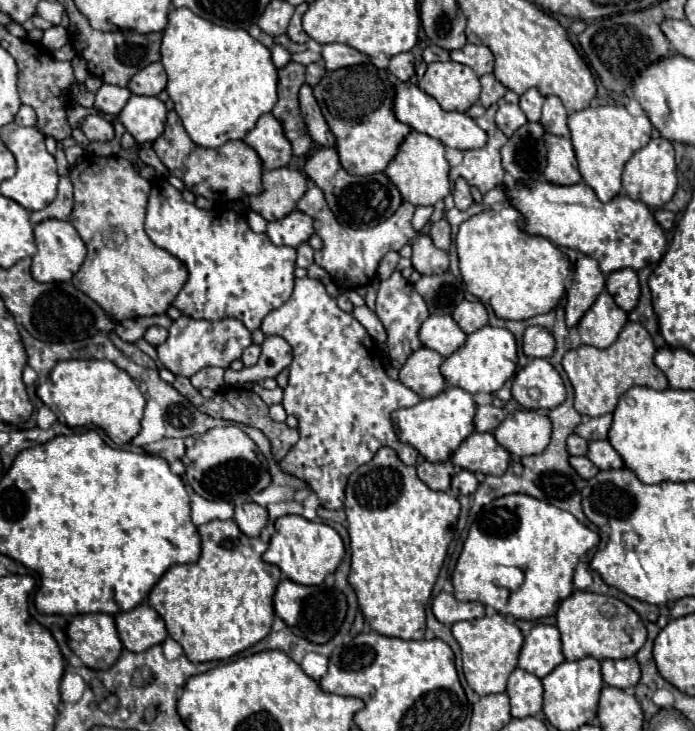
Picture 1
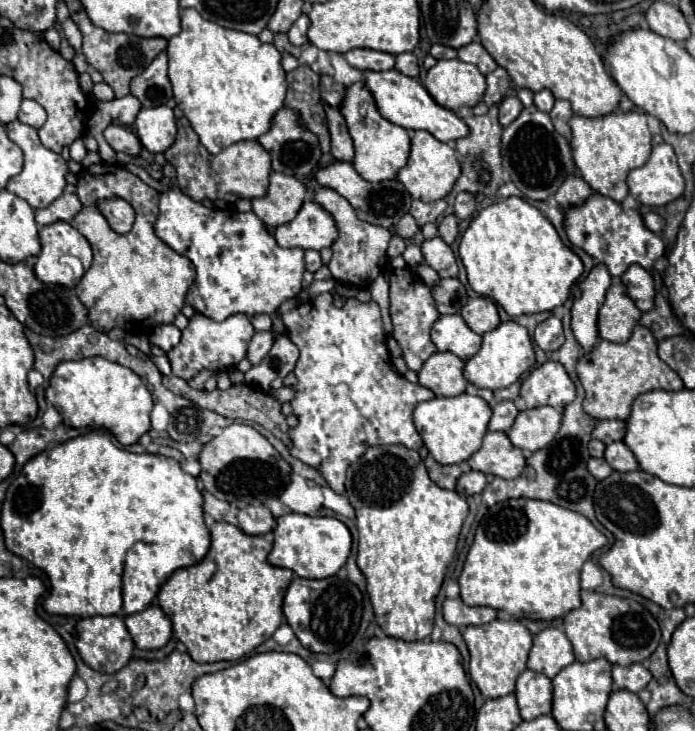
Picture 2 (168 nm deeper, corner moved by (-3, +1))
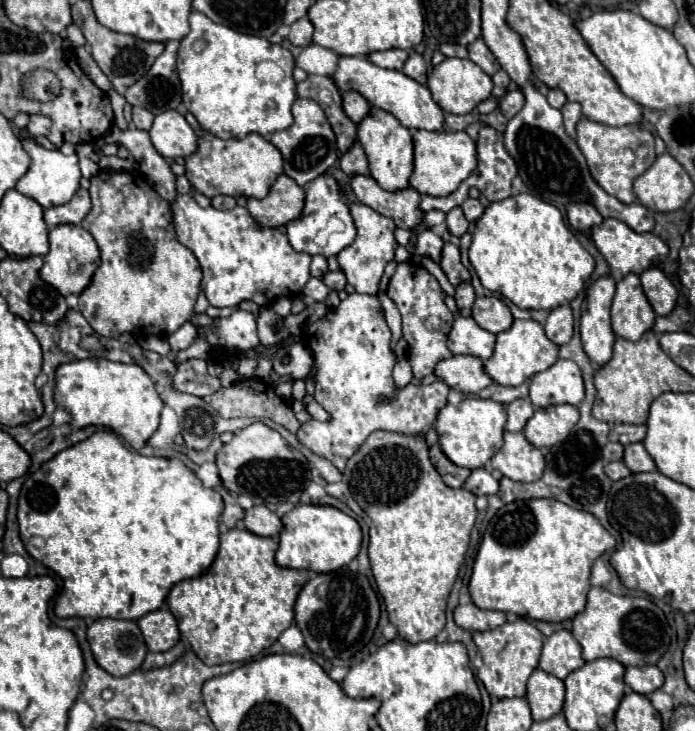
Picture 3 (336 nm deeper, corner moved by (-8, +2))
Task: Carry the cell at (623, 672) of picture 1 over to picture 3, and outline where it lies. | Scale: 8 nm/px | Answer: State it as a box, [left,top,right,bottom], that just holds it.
[624,665,664,695]

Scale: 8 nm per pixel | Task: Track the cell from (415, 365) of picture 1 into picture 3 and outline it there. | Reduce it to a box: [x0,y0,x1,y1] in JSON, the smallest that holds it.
[434,355,494,393]

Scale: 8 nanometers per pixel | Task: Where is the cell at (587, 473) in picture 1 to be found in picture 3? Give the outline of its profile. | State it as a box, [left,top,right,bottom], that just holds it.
[604,461,632,481]

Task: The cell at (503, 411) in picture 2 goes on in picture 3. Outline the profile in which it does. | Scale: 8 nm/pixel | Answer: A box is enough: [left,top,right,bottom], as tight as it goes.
[506,399,534,431]

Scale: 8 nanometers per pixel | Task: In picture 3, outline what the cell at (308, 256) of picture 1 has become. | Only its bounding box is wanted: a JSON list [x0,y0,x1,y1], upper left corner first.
[310,255,328,279]

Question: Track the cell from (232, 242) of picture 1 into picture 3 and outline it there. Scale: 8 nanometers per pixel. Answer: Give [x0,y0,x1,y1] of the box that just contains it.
[172,195,310,307]

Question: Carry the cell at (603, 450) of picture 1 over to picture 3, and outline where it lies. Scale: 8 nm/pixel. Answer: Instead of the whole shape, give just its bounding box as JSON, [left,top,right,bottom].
[624,443,656,473]

